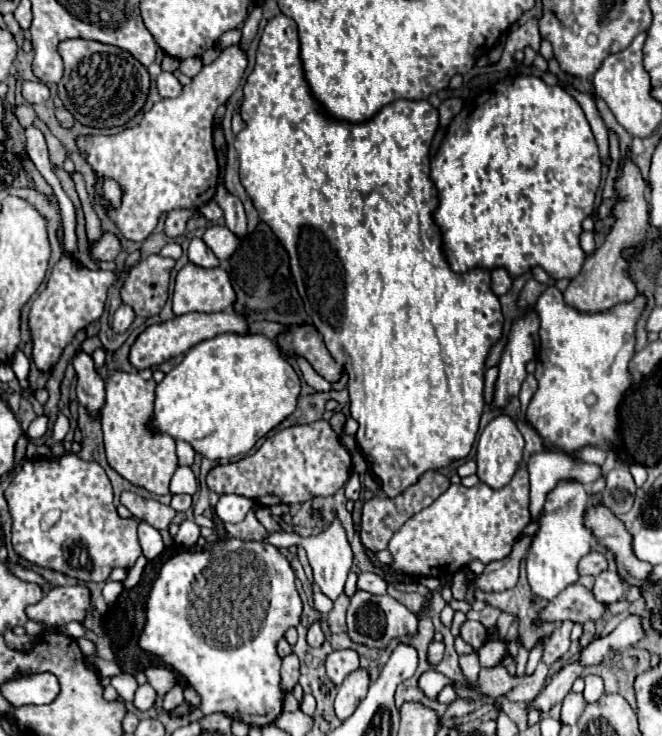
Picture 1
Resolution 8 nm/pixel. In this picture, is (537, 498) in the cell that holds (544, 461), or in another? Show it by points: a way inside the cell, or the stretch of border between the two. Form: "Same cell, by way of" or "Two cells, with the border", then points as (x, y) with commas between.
Same cell, by way of (535, 485)

